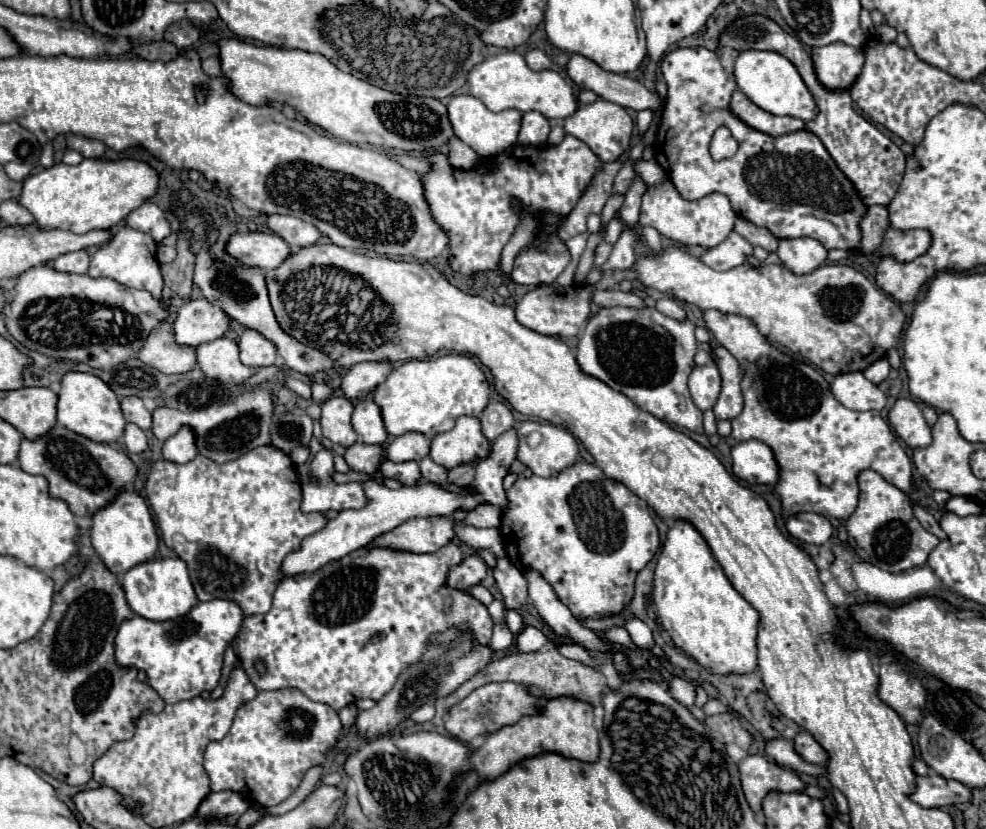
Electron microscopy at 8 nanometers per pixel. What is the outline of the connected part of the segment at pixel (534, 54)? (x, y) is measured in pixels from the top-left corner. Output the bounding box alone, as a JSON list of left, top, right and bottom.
[526,48,552,70]

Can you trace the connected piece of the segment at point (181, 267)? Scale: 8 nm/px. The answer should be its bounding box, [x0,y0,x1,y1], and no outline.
[160,232,194,298]

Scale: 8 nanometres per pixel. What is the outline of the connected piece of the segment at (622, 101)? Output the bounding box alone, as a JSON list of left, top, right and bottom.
[566,54,660,110]

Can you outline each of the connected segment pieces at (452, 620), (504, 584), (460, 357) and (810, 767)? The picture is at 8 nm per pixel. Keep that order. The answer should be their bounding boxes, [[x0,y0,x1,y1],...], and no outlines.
[[236,542,492,710],[494,558,528,608],[374,354,490,436],[766,740,826,776]]

